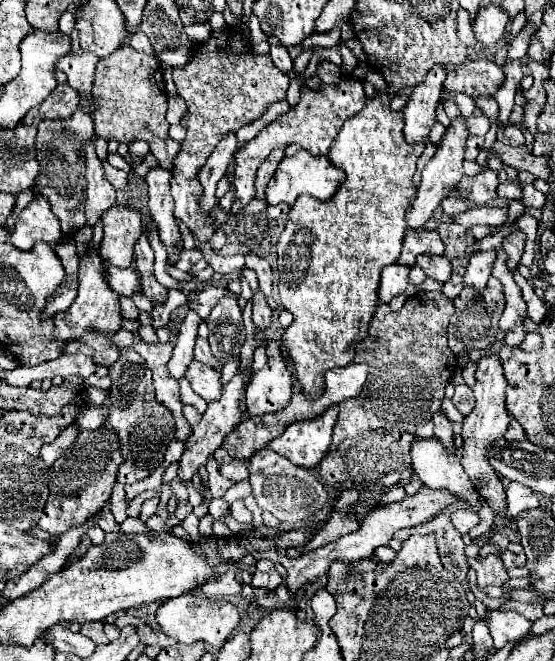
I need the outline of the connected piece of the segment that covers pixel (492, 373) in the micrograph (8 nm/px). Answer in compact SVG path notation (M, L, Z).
M499 355L483 357L483 359L479 359L477 365L479 365L479 369L477 369L477 385L473 387L475 397L477 397L477 405L463 421L461 435L463 435L465 445L463 445L461 465L467 471L467 475L473 481L473 485L477 487L479 495L489 503L489 507L495 511L495 515L499 515L499 513L503 513L507 509L507 495L505 495L505 487L503 487L501 477L489 465L487 451L493 445L495 439L501 439L505 435L507 425L511 421L507 411L505 411L505 387L507 387L507 381L503 377L503 367L501 367L501 361L499 361Z

